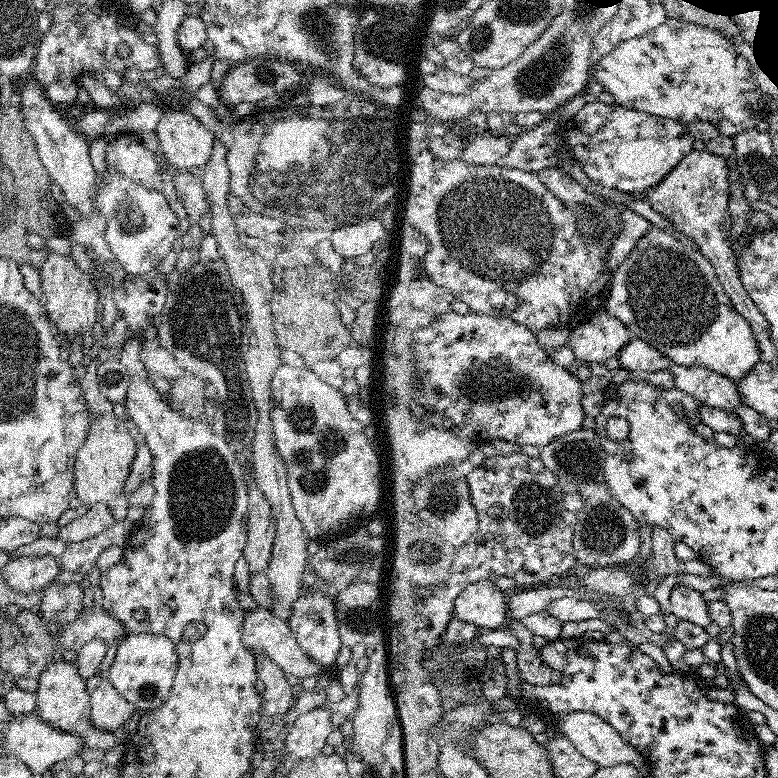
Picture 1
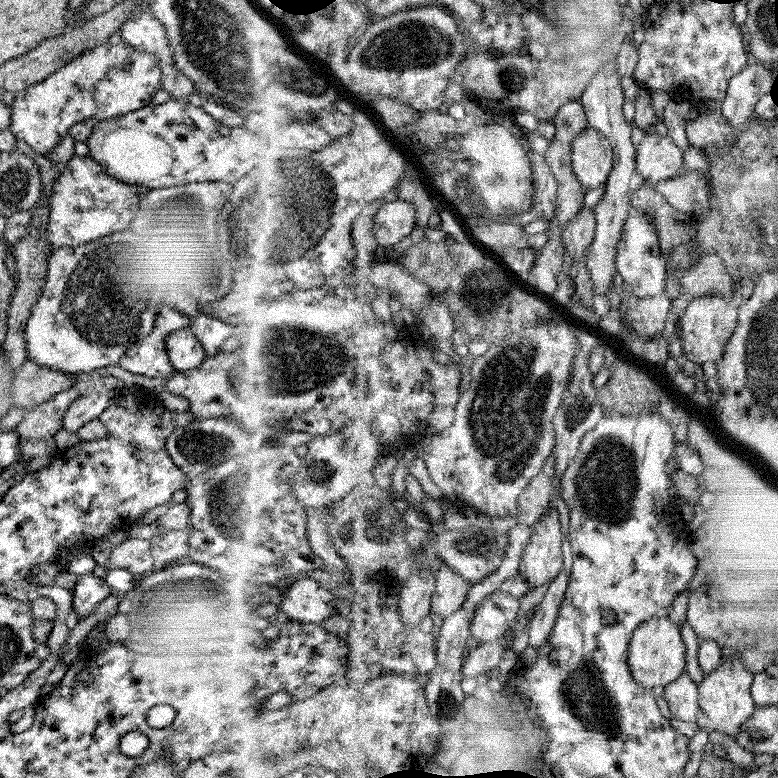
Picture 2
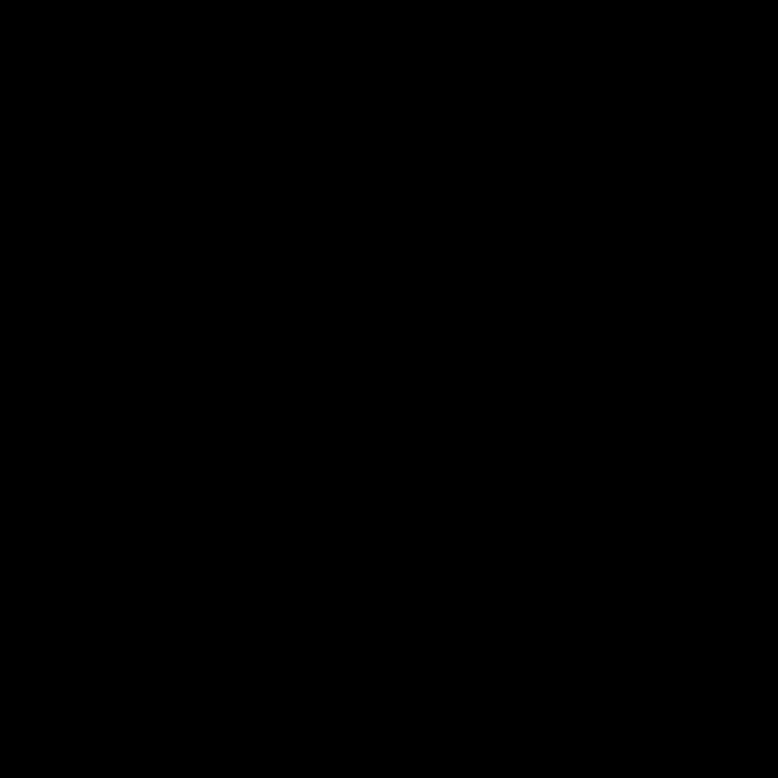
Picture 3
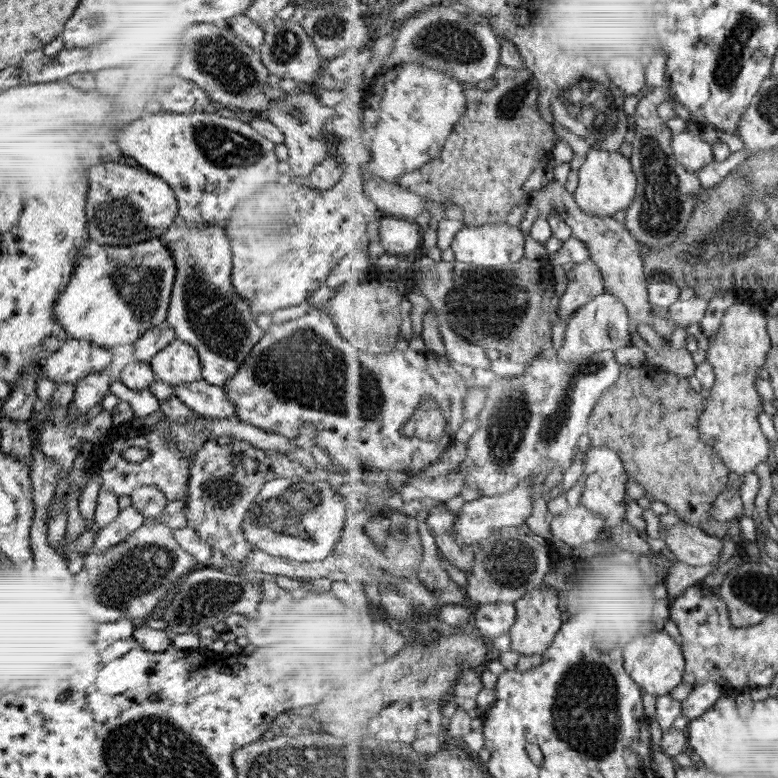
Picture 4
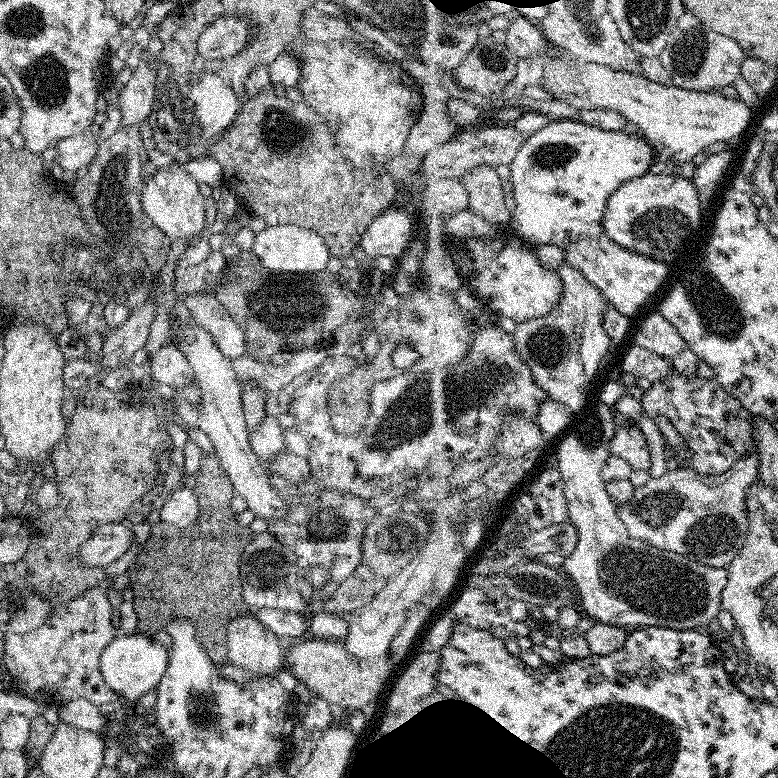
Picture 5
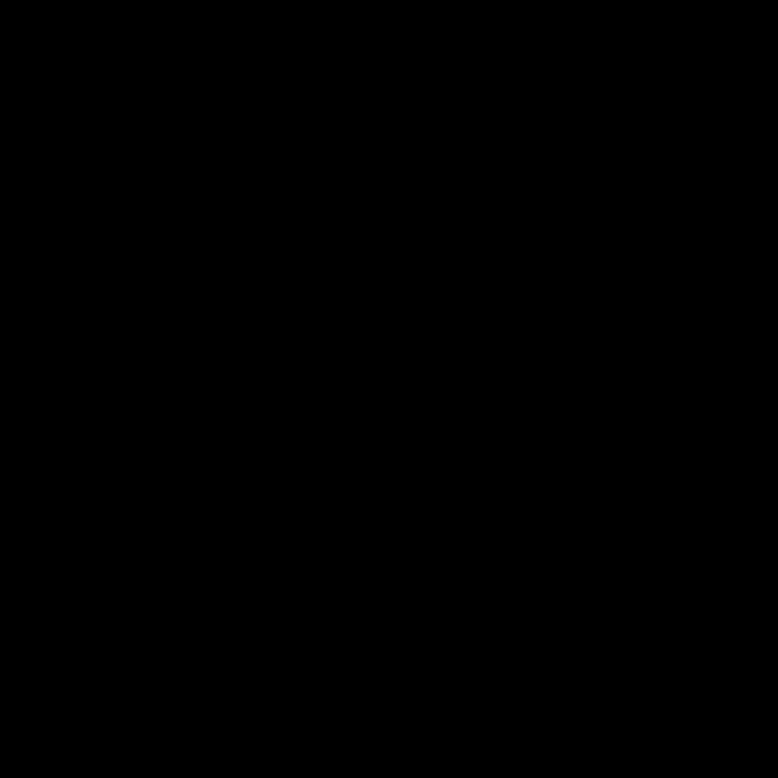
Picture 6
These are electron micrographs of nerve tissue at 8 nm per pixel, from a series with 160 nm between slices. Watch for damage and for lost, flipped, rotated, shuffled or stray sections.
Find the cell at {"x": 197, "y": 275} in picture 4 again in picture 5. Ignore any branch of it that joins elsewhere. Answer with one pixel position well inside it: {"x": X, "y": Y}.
{"x": 624, "y": 582}

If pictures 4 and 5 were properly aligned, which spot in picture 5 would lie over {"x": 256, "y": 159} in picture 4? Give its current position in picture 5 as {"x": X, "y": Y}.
{"x": 533, "y": 166}

